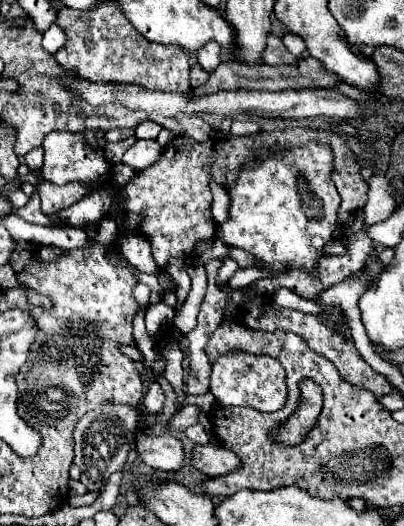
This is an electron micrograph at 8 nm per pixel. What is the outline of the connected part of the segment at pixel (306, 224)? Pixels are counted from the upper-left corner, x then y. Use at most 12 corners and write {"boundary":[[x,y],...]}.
{"boundary":[[329,145],[249,161],[217,237],[315,275],[339,235]]}

